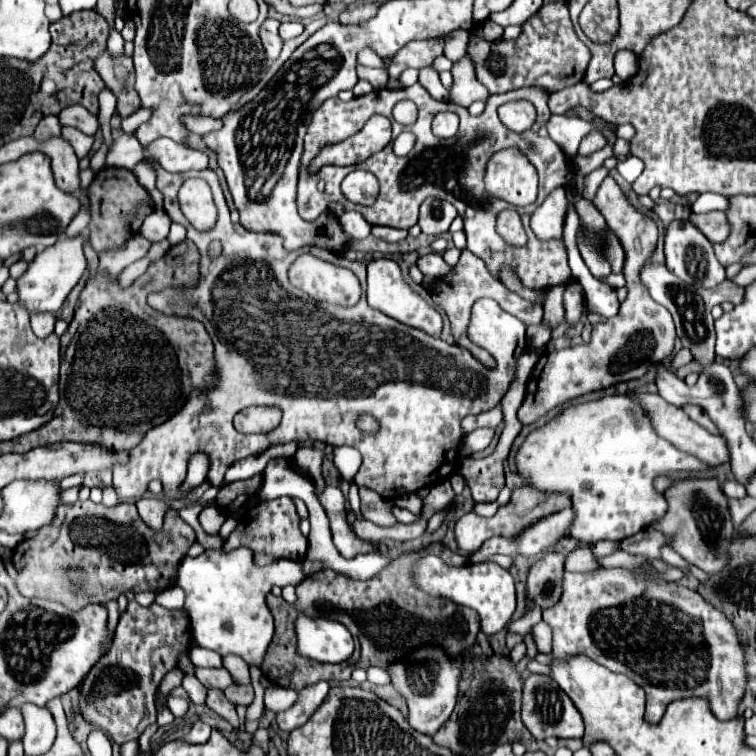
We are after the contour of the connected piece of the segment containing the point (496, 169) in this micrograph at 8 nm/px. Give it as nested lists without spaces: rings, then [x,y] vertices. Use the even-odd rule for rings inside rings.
[[[504,148],[486,164],[486,192],[514,206],[536,201],[538,180],[535,167],[518,148]]]

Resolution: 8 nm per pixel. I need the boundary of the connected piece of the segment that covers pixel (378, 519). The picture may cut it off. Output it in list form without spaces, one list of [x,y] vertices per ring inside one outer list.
[[[360,488],[360,512],[362,512],[362,518],[366,518],[378,526],[396,524],[396,518],[390,512],[390,502],[366,488]]]

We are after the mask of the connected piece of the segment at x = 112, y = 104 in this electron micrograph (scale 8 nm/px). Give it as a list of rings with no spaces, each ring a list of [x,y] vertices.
[[[104,88],[100,92],[100,114],[98,114],[98,120],[100,120],[100,126],[102,126],[102,134],[104,134],[104,144],[108,146],[110,150],[110,144],[114,142],[112,136],[110,136],[110,116],[114,114],[116,110],[116,96]]]

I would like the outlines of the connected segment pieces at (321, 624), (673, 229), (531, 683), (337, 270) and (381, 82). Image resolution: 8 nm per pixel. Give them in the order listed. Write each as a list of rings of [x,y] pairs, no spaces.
[[[306,614],[296,616],[296,652],[322,664],[344,662],[354,652],[352,634],[338,620],[312,618]]]
[[[672,220],[666,228],[666,266],[686,284],[702,286],[702,288],[714,288],[716,284],[724,282],[726,274],[718,258],[714,256],[712,242],[690,222],[690,220]]]
[[[530,674],[524,680],[522,688],[522,722],[530,730],[530,734],[538,740],[548,736],[556,738],[582,738],[584,736],[584,722],[578,708],[572,700],[562,692],[562,688],[546,674]]]
[[[302,254],[288,270],[290,284],[300,288],[316,302],[338,306],[354,306],[360,294],[360,282],[348,268],[318,260],[312,254]]]
[[[358,66],[358,78],[368,80],[376,90],[382,90],[388,82],[388,72],[386,70],[376,70],[376,68],[364,68]]]

